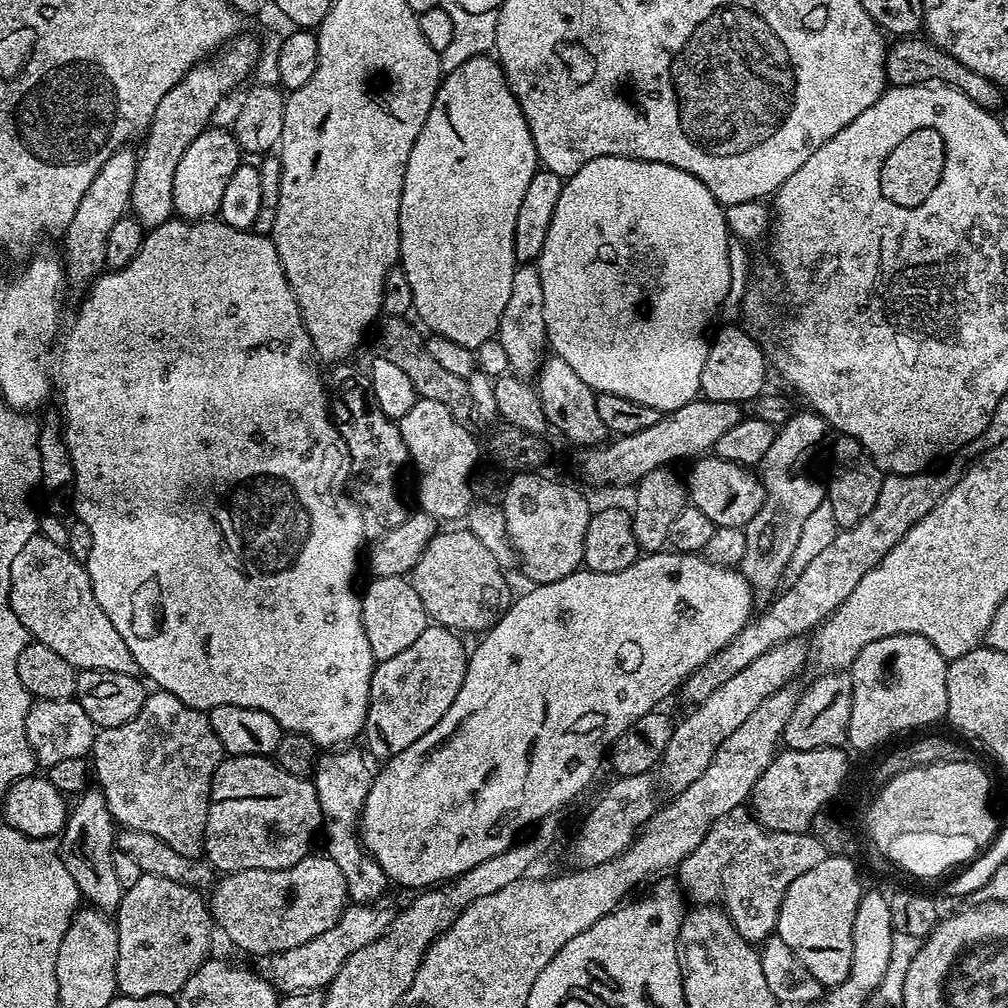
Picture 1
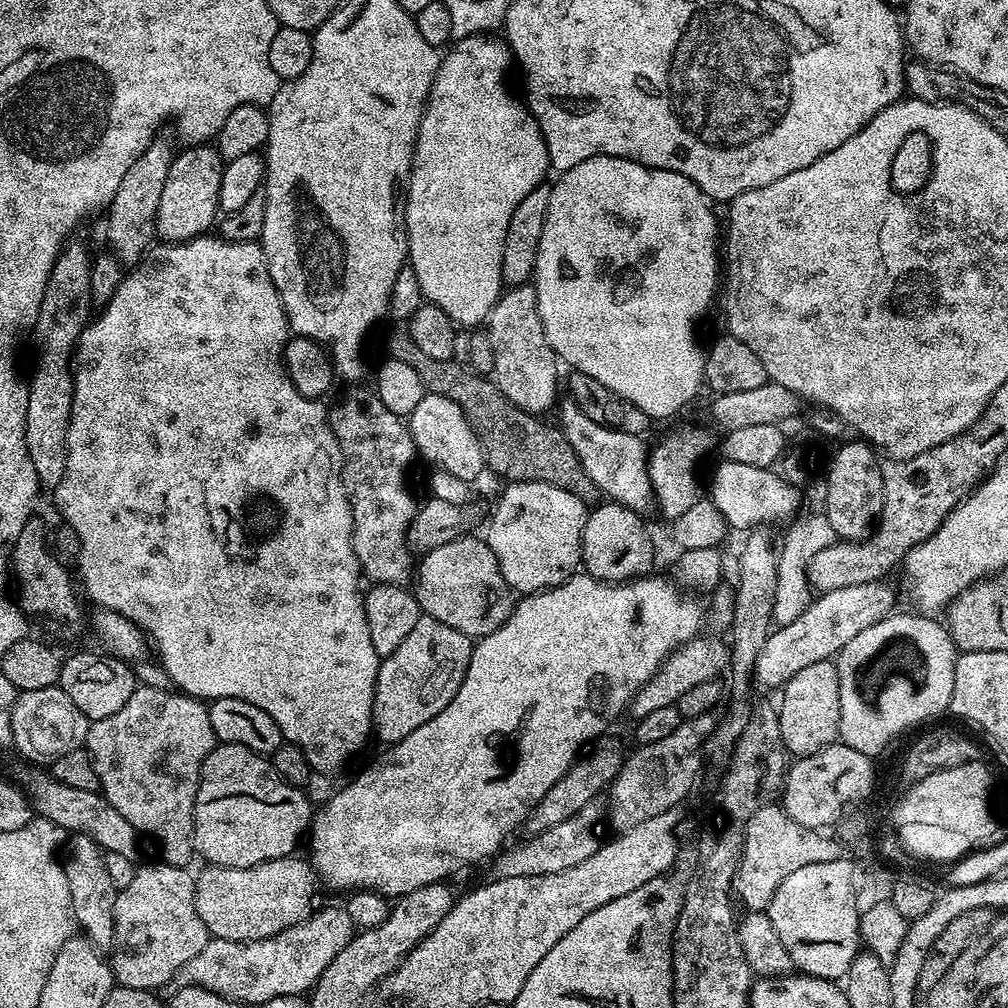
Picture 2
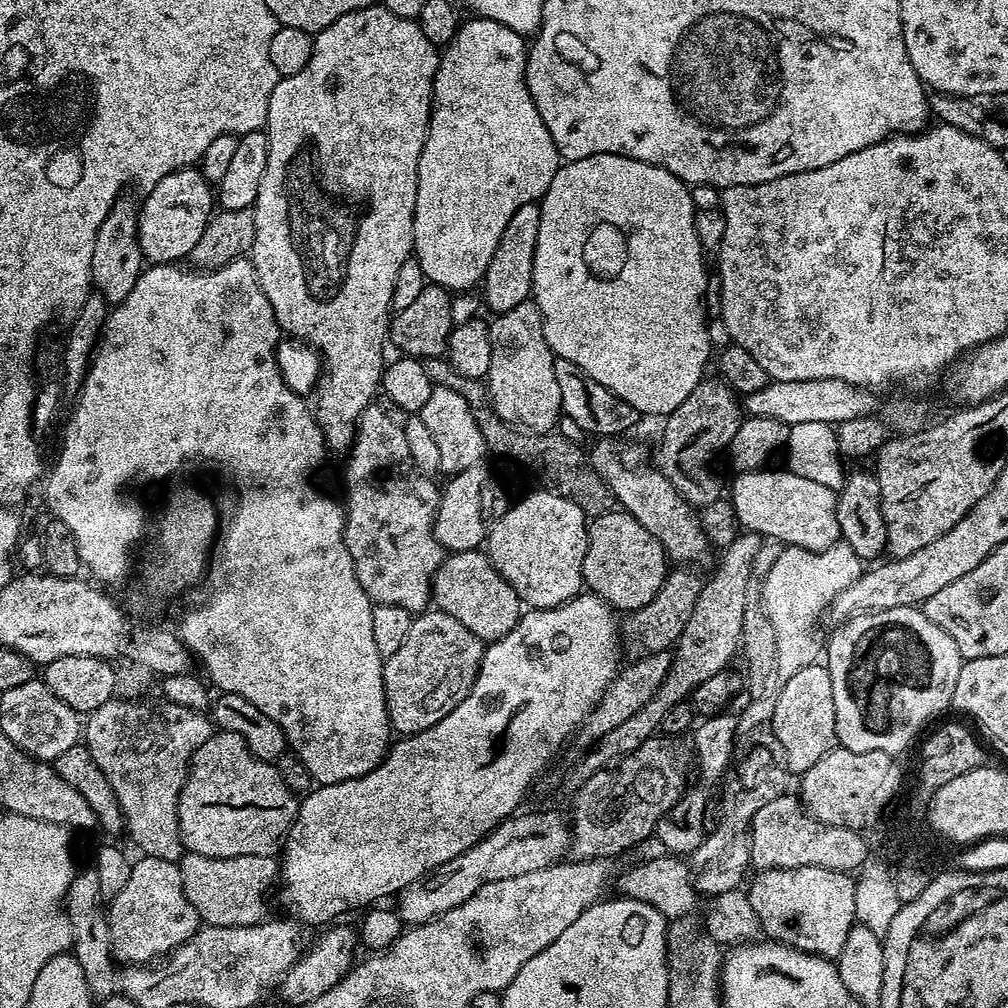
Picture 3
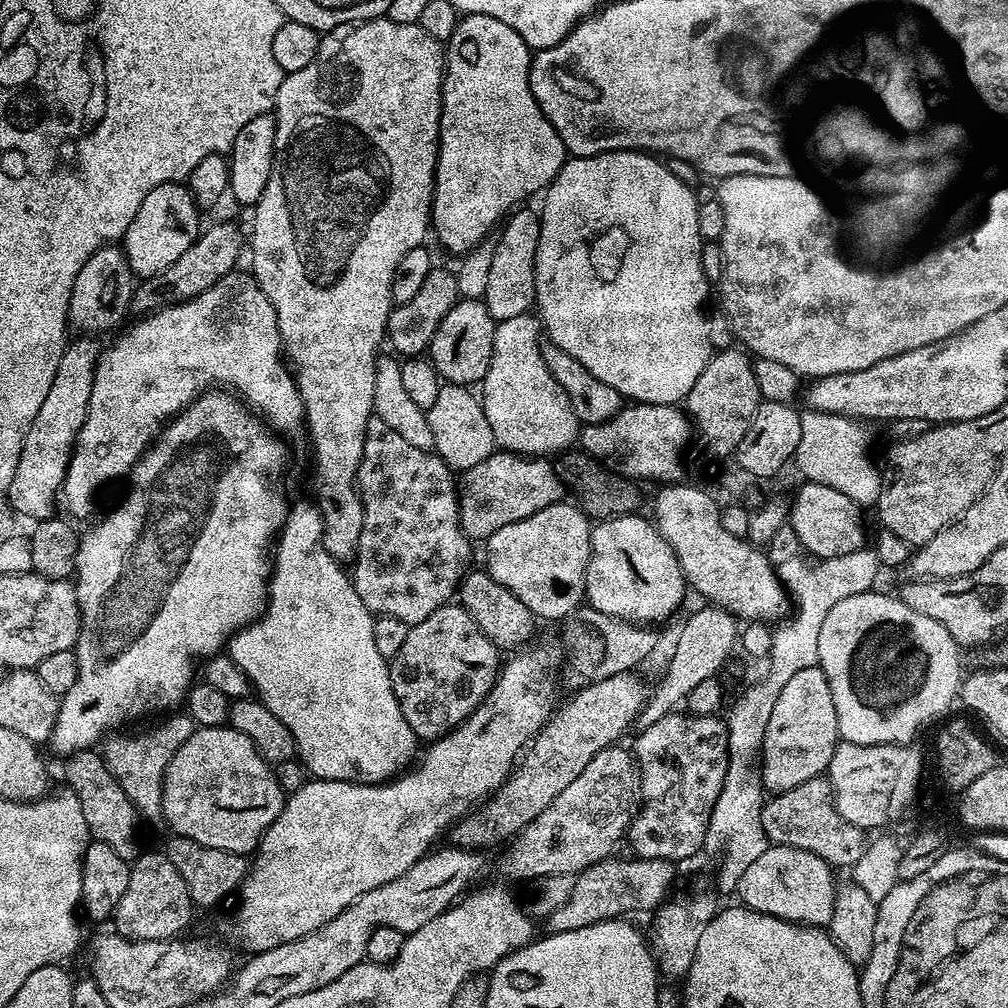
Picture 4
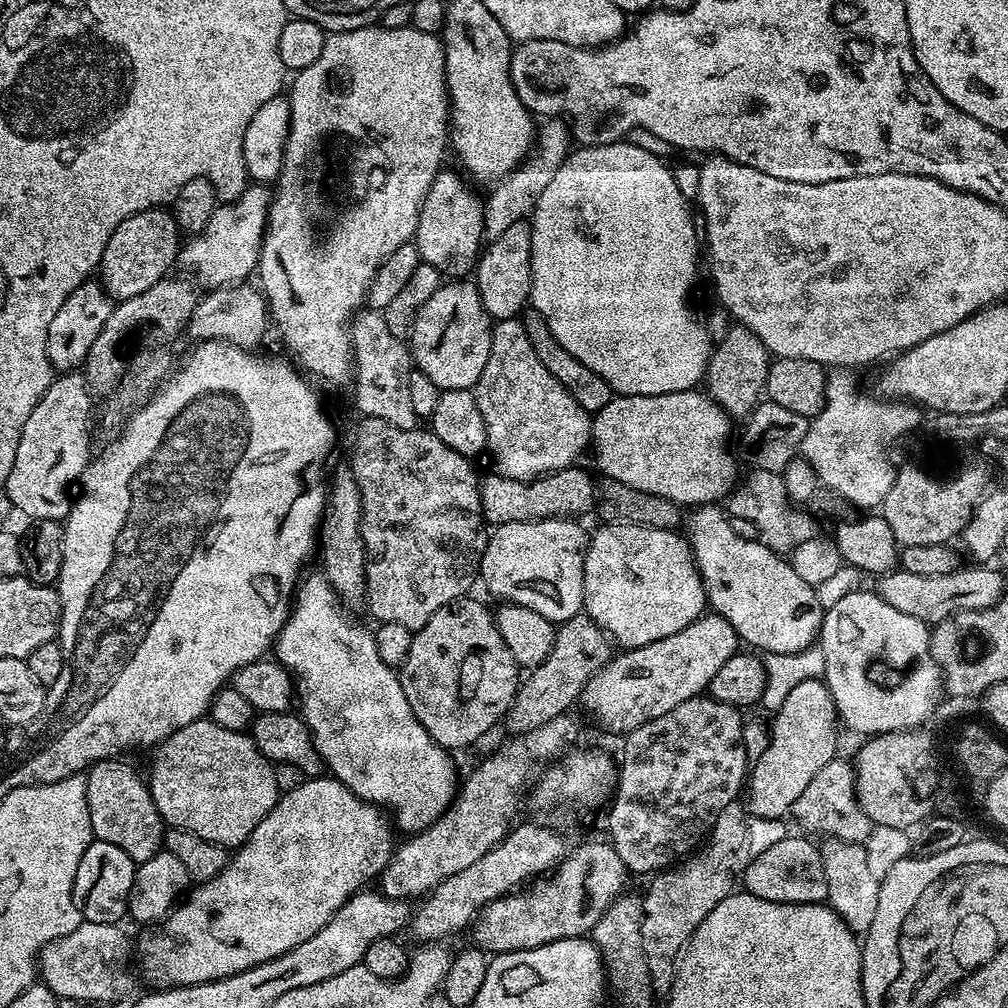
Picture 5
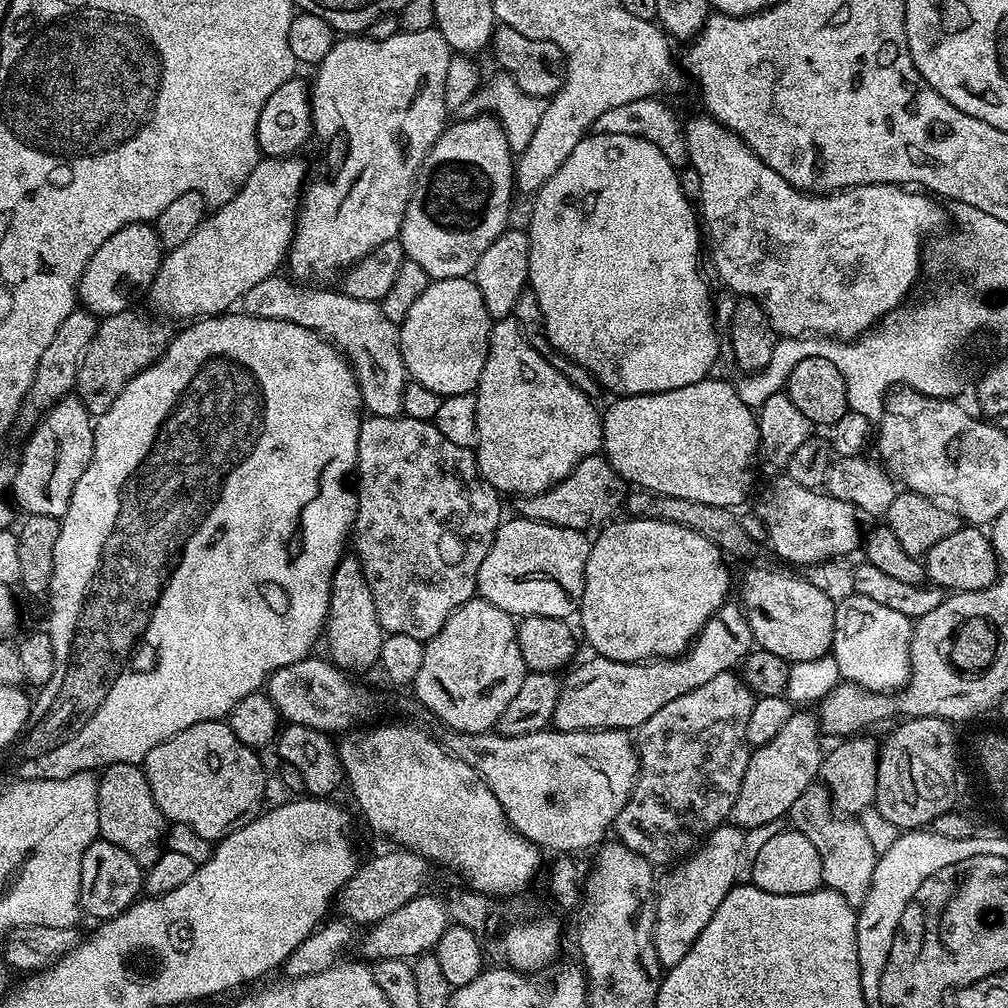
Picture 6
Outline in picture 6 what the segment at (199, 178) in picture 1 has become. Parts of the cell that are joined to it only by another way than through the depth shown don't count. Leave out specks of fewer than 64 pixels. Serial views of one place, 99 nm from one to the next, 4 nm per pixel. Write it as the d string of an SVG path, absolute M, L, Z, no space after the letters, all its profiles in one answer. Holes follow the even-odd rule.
M151 223L122 226L118 234L110 234L110 238L94 250L94 258L90 258L86 270L80 275L78 300L83 311L91 312L97 318L129 311L133 307L132 299L139 292L140 295L147 293L154 282L161 259L160 239Z

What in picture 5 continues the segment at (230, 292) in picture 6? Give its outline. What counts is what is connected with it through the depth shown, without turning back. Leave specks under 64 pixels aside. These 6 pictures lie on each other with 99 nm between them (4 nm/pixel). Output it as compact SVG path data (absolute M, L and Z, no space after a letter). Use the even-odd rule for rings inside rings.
M249 183L248 189L237 200L217 206L210 222L206 222L200 233L189 239L192 240L189 244L187 241L181 247L179 267L196 272L195 279L208 290L245 283L248 275L257 271L260 262L260 248L264 244L264 229L268 226L268 208L271 204L272 192L265 185Z

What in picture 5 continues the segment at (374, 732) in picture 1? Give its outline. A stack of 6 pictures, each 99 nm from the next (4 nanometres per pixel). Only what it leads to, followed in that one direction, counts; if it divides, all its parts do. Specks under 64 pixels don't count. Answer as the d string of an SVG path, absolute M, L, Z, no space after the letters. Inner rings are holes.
M472 599L455 600L435 612L430 622L414 633L410 654L398 669L410 710L414 710L418 722L428 731L432 741L449 750L468 748L475 740L482 739L495 724L499 725L508 715L516 689L522 683L522 669L514 662L514 654L510 654L506 642L502 642L495 615L490 608L488 612L482 601Z

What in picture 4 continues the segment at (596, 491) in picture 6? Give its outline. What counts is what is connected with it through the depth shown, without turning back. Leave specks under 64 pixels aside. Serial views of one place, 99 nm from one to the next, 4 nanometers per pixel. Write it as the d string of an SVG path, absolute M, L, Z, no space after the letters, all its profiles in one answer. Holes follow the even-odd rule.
M497 450L486 462L478 462L468 472L463 473L458 484L460 493L460 525L469 540L487 541L502 526L510 522L522 522L546 506L554 506L565 499L564 483L558 478L553 461L548 458L518 456L514 452Z

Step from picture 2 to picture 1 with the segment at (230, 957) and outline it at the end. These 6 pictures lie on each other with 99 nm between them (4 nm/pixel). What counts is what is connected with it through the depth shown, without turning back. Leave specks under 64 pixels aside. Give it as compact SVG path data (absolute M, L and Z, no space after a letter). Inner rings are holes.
M381 898L374 904L349 903L338 922L334 922L334 926L326 930L326 934L318 934L318 938L310 938L310 942L302 942L302 946L294 946L285 952L274 952L267 957L266 979L280 994L314 992L327 988L334 974L338 974L338 970L346 962L346 958L350 958L354 950L362 950L362 946L368 946L378 939L390 926L396 913L397 909L392 908L388 898Z

